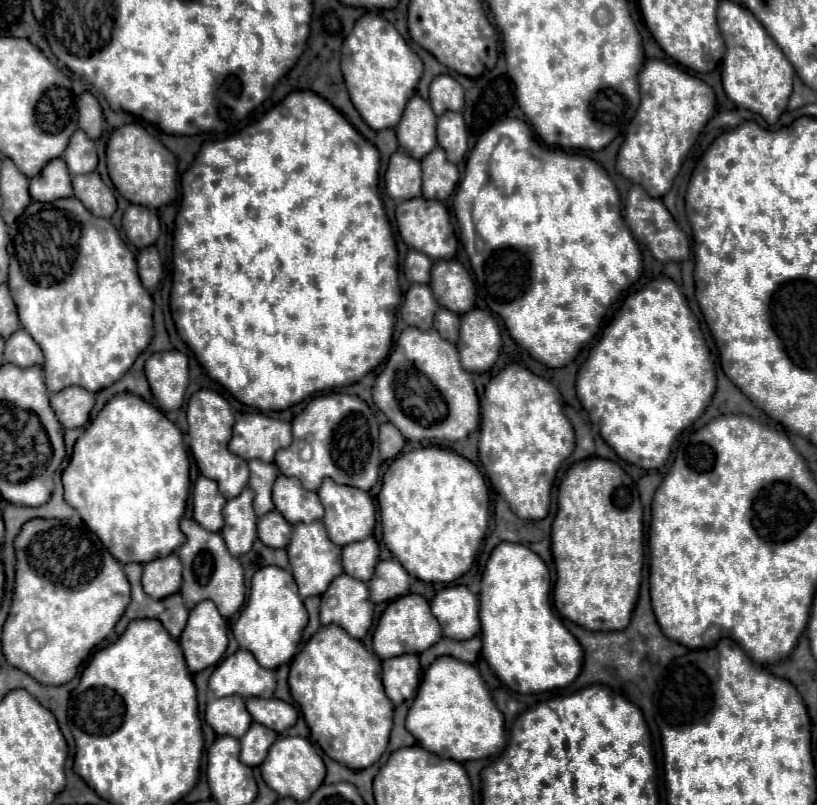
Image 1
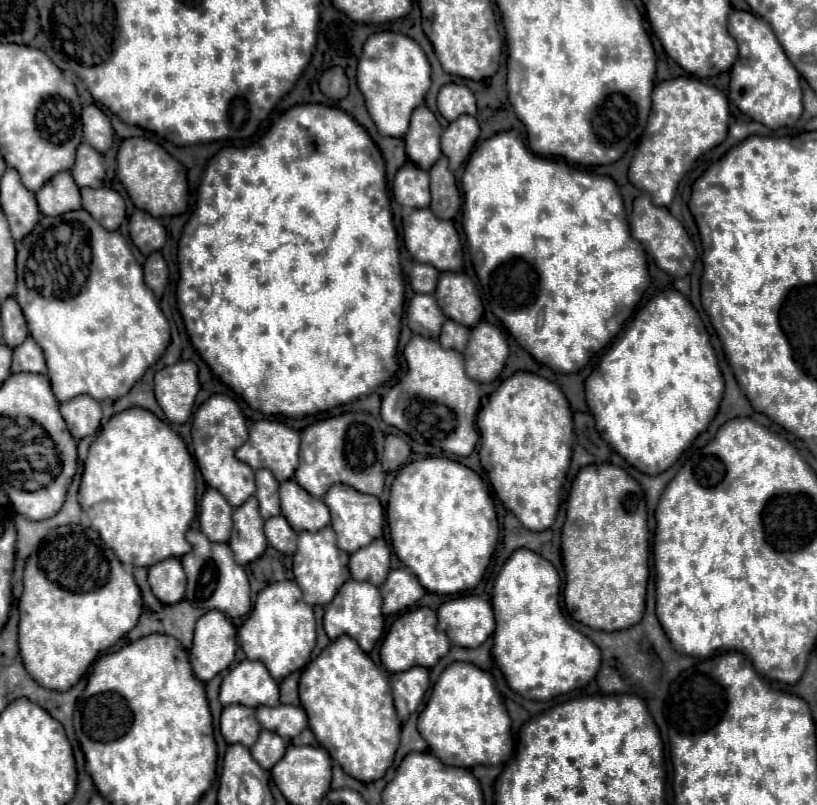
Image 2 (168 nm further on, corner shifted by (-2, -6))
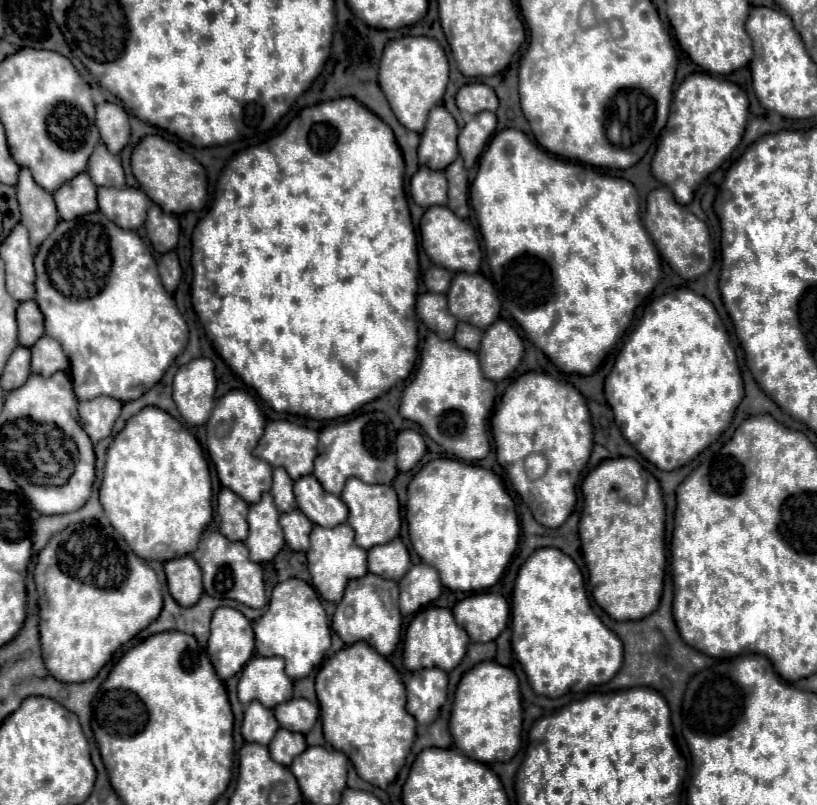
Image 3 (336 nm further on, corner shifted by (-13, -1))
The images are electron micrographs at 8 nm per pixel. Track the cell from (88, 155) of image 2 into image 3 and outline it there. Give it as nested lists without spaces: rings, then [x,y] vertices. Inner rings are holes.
[[[98,142],[98,146],[94,148],[88,162],[88,174],[92,176],[92,182],[96,186],[116,186],[116,188],[126,186],[120,158],[110,154],[108,148],[104,148],[104,142]]]

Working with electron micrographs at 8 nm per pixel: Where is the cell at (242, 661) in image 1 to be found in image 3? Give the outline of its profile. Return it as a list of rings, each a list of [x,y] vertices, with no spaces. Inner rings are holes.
[[[252,656],[244,666],[238,682],[238,700],[246,706],[258,700],[266,708],[274,708],[292,698],[292,678],[284,672],[284,660],[272,656]]]

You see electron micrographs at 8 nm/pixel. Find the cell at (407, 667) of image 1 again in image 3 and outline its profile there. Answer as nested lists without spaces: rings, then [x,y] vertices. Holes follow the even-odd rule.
[[[424,668],[414,672],[406,682],[406,708],[418,724],[428,726],[438,716],[440,706],[446,700],[446,686],[448,674],[440,668]]]

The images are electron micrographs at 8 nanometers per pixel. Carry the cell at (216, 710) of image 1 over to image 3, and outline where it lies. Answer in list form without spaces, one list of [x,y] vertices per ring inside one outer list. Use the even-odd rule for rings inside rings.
[[[252,702],[246,706],[240,726],[240,734],[244,736],[246,742],[256,742],[266,746],[276,734],[276,730],[278,722],[270,708],[264,708],[260,702]]]

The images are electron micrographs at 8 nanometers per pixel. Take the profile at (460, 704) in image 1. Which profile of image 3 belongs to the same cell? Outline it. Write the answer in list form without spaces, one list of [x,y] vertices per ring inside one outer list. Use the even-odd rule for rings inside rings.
[[[478,662],[458,682],[450,712],[450,734],[454,748],[468,758],[494,764],[508,762],[520,748],[522,706],[516,674],[498,662]]]

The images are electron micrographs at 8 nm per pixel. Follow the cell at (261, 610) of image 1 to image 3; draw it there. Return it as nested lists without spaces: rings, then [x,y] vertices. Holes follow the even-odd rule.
[[[290,578],[274,586],[268,610],[254,622],[254,636],[256,654],[284,658],[286,672],[292,676],[292,680],[304,678],[314,668],[318,668],[324,660],[326,650],[330,648],[330,626],[326,612],[314,588],[300,578]]]

